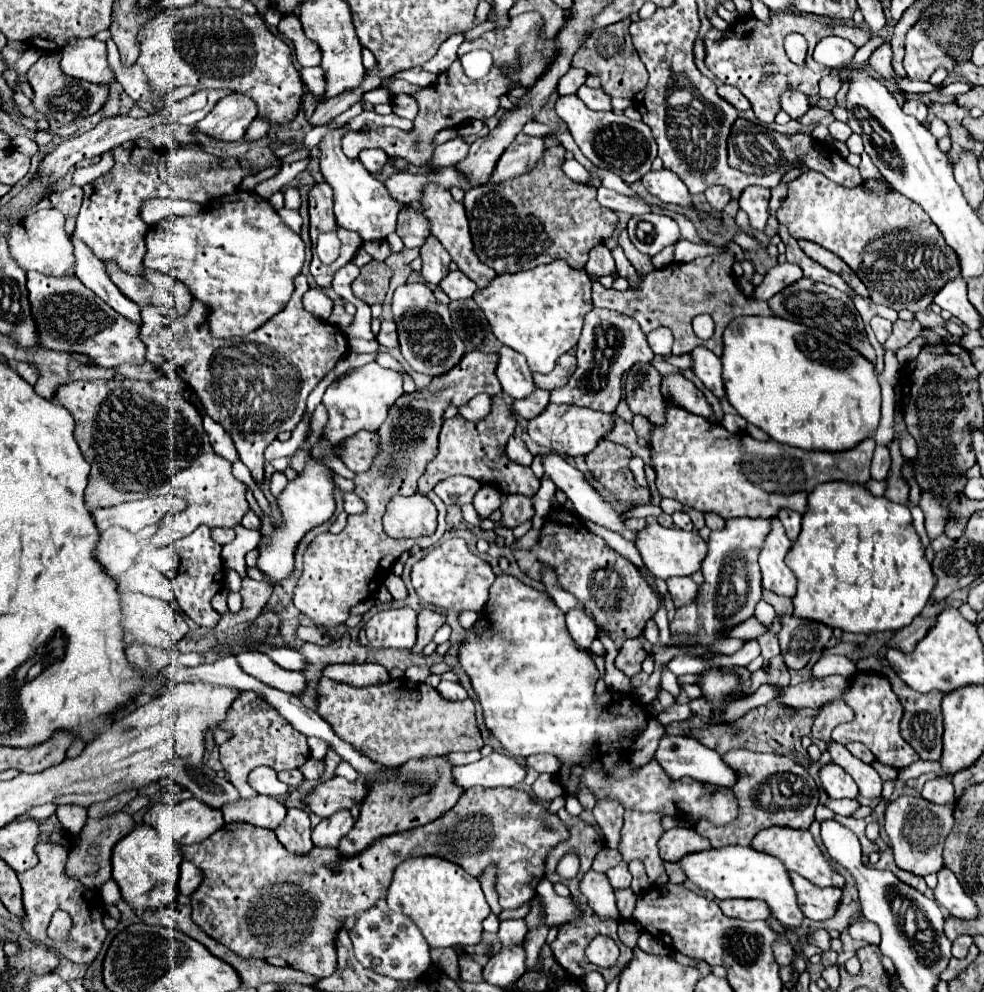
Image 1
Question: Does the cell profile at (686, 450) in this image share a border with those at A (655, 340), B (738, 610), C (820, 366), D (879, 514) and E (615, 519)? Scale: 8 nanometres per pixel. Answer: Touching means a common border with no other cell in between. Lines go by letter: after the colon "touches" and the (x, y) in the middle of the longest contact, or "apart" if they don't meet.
A: apart
B: touches (748, 516)
C: touches (818, 449)
D: touches (827, 482)
E: apart

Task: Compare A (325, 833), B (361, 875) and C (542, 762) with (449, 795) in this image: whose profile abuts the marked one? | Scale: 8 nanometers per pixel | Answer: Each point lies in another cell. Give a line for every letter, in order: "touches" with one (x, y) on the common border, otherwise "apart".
A: touches (346, 833)
B: touches (400, 831)
C: apart

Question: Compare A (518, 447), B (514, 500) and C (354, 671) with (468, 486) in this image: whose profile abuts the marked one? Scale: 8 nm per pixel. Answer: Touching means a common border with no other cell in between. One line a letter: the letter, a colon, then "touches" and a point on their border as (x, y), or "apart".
A: apart
B: apart
C: apart

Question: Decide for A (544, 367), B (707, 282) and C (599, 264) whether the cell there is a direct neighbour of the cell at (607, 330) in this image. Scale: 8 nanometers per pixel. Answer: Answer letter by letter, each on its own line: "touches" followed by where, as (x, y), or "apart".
A: touches (582, 326)
B: touches (625, 315)
C: apart

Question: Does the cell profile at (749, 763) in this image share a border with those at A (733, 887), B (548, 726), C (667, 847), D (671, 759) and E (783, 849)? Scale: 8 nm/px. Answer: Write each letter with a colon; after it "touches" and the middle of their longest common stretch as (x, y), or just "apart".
A: touches (730, 845)
B: touches (728, 821)
C: touches (702, 835)
D: touches (731, 769)
E: touches (776, 825)

